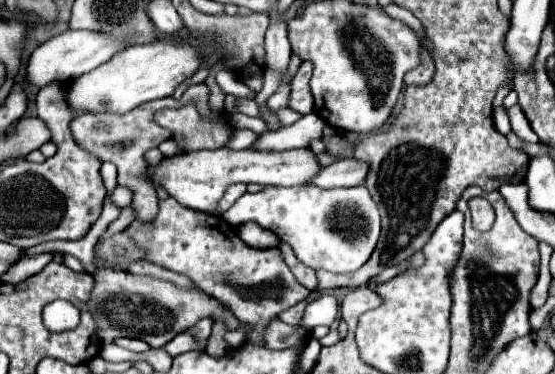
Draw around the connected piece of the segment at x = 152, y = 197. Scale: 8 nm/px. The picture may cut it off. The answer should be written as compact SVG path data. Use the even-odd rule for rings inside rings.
M204 83L200 85L192 85L186 89L186 93L182 95L182 99L172 99L172 97L164 97L164 99L156 99L156 101L148 101L144 105L138 105L136 109L132 109L132 113L124 113L124 115L112 115L112 113L82 113L72 121L72 135L76 139L76 143L80 147L84 147L88 153L96 155L100 161L110 161L118 167L118 185L120 187L128 187L134 195L132 195L132 203L128 205L134 211L134 219L142 221L142 223L150 223L156 215L158 215L158 197L154 187L144 181L146 179L146 167L148 163L144 161L144 153L152 147L158 147L164 139L170 137L170 133L166 129L162 129L160 125L156 125L154 121L154 113L160 109L180 109L188 103L194 103L200 111L202 117L206 119L224 119L222 113L214 113L208 107L208 87Z

